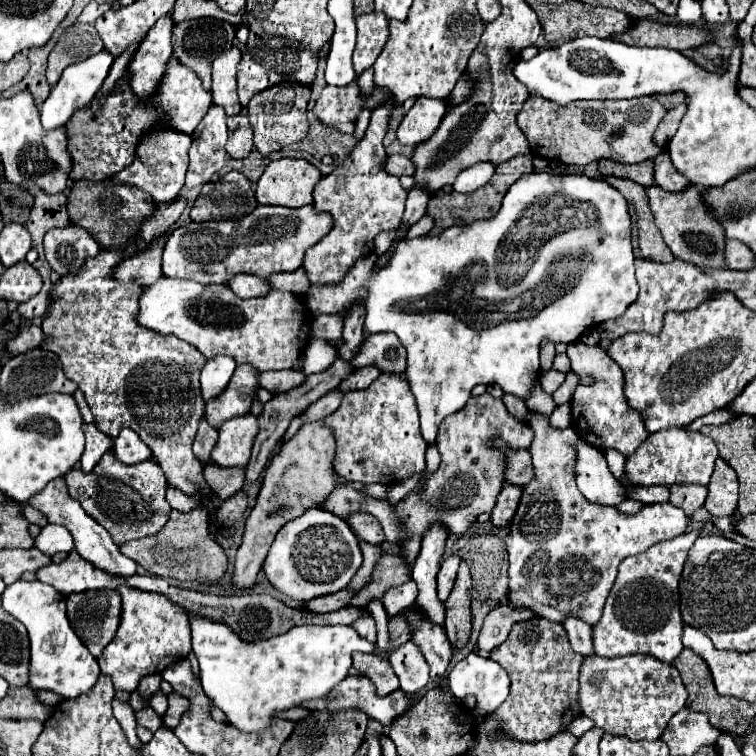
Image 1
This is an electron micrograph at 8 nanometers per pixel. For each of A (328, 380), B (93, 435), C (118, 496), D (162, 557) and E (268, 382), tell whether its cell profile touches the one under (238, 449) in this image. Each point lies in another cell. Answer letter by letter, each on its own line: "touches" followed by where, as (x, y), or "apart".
A: touches (253, 441)
B: apart
C: apart
D: apart
E: apart

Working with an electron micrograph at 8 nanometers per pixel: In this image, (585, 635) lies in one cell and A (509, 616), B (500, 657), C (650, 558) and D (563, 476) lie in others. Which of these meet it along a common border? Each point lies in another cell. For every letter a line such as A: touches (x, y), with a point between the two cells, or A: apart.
A: apart
B: touches (570, 642)
C: touches (592, 639)
D: touches (577, 618)

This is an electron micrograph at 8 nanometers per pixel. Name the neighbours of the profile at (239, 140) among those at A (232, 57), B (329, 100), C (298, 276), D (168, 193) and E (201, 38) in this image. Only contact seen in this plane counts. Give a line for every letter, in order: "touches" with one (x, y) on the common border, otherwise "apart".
A: touches (235, 114)
B: apart
C: apart
D: apart
E: apart

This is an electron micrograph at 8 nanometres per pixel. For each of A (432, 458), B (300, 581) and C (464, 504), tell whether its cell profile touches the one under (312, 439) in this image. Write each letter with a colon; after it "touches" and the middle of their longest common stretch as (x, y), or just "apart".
A: apart
B: touches (280, 528)
C: touches (330, 492)

